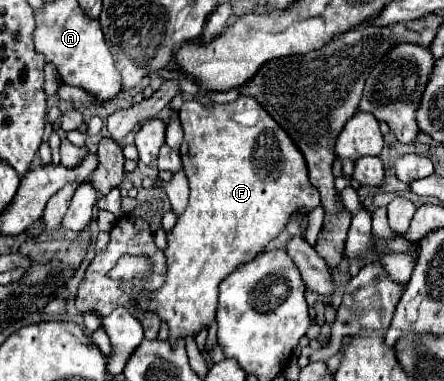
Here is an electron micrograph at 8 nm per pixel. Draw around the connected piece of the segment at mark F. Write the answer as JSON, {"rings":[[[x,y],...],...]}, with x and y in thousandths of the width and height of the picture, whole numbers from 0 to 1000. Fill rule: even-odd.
{"rings":[[[538,252],[520,273],[484,278],[457,278],[439,262],[412,268],[403,315],[417,341],[408,420],[430,488],[426,535],[399,572],[394,593],[376,609],[372,740],[345,766],[322,761],[300,777],[313,814],[340,814],[367,845],[376,845],[385,908],[394,908],[399,892],[444,882],[457,861],[480,850],[489,814],[489,756],[493,740],[516,724],[516,714],[588,667],[597,646],[637,609],[664,556],[700,556],[718,541],[718,504],[696,478],[691,430],[678,399],[642,352],[642,341],[579,273],[574,257]]]}

